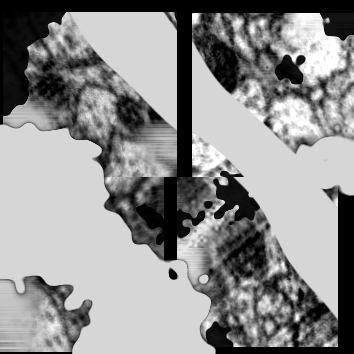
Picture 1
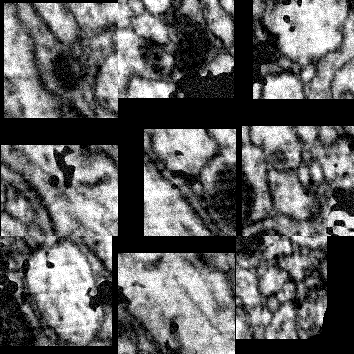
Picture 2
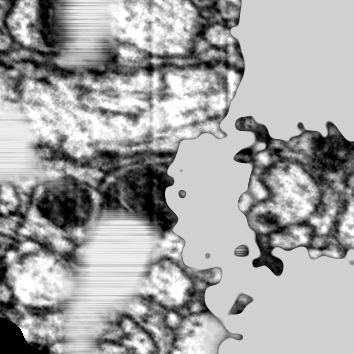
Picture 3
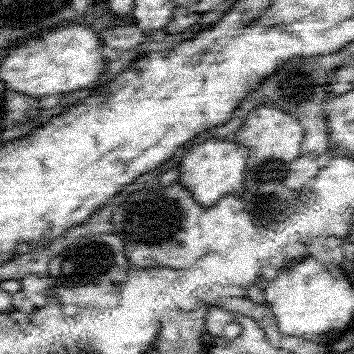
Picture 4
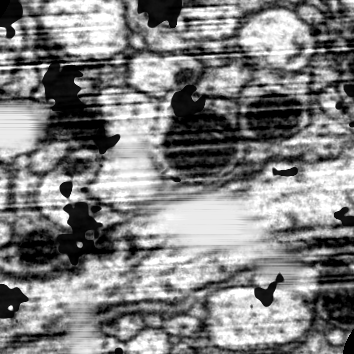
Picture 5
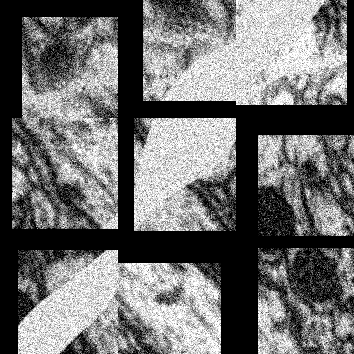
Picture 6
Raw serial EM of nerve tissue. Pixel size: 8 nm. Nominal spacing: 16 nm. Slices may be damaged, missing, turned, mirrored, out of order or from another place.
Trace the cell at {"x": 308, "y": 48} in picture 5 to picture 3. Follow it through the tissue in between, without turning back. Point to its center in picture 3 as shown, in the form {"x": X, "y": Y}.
{"x": 39, "y": 278}

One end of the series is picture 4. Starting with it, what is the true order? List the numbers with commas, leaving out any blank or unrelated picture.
4, 1, 6, 2, 5, 3

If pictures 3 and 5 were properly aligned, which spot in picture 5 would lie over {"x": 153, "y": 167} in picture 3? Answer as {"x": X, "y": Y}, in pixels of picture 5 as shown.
{"x": 203, "y": 179}

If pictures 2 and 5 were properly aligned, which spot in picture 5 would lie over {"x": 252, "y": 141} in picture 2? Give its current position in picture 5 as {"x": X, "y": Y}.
{"x": 159, "y": 96}

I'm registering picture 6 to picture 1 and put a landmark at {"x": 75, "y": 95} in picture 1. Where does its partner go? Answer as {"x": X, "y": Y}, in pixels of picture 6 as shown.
{"x": 82, "y": 60}

